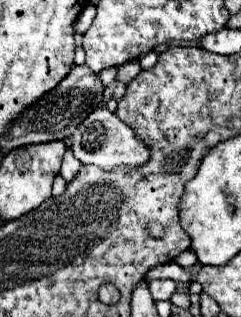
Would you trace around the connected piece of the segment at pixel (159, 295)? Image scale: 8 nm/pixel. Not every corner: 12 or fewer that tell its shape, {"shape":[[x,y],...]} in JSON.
{"shape":[[159,279],[149,283],[155,301],[175,293],[175,281]]}

